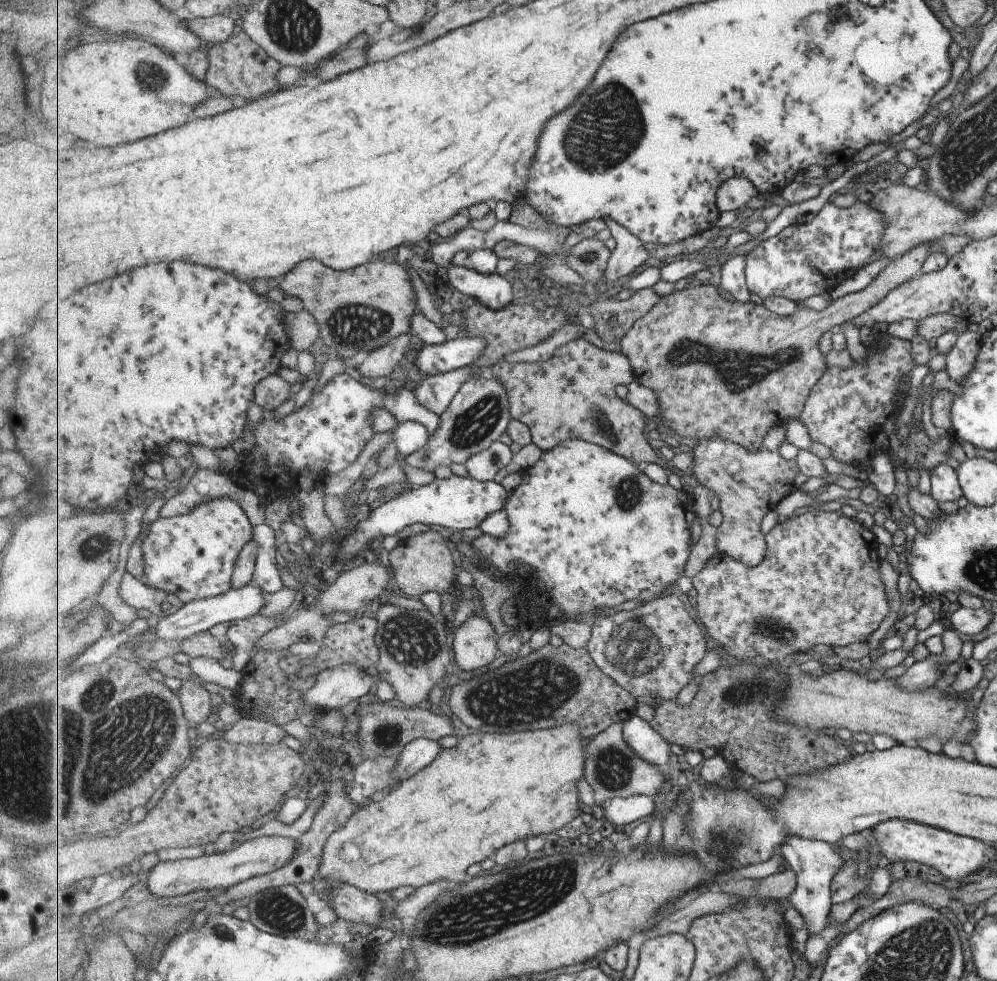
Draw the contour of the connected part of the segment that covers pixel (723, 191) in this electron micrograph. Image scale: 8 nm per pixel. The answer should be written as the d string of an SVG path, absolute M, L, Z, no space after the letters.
M733 177L718 190L718 205L723 212L737 210L759 195L760 192L752 180L747 177Z

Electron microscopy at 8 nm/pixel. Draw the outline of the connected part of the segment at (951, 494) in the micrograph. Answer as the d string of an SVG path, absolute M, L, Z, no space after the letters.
M941 463L928 474L930 482L929 496L939 504L956 502L962 496L956 472L946 463Z

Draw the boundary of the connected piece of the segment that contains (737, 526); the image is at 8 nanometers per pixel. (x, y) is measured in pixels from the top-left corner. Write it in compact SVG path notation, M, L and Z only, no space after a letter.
M778 425L757 453L739 443L715 437L697 442L692 450L694 466L689 473L693 473L700 484L711 489L721 502L719 510L723 515L715 534L717 552L724 552L729 558L752 567L759 566L767 552L766 534L761 532L763 518L783 498L797 490L795 478L800 471L798 462L795 458L785 460L779 452L781 444L787 442L786 434L786 427Z

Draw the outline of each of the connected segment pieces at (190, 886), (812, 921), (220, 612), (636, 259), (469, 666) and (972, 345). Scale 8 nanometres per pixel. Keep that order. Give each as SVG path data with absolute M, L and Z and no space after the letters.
M262 836L239 843L238 846L221 854L181 859L178 861L161 861L148 871L146 886L156 896L171 898L195 890L213 890L213 888L229 888L250 878L278 871L290 864L298 850L297 839L287 836Z
M789 836L783 842L781 852L785 854L785 858L789 860L789 864L793 866L793 870L798 876L797 890L789 893L788 901L807 919L809 934L817 934L825 928L826 914L831 905L829 902L829 882L842 866L843 860L825 842L805 840L805 838L799 838L799 836L795 836L795 838Z
M249 583L243 588L232 588L229 592L212 599L193 601L189 605L182 606L175 614L161 618L157 628L155 628L156 638L184 641L192 636L208 631L209 628L217 626L219 622L221 624L223 622L234 623L235 620L245 620L259 615L259 612L263 610L263 606L265 606L265 598L263 598L261 591L257 585Z
M605 217L604 222L610 229L613 248L604 282L611 282L637 272L637 268L649 258L649 252L643 248L642 240L619 221Z
M471 615L451 634L454 662L467 672L489 666L500 654L499 636L485 615Z
M972 328L956 336L955 344L944 356L945 371L951 380L960 383L972 371L980 349L980 338L978 331Z

